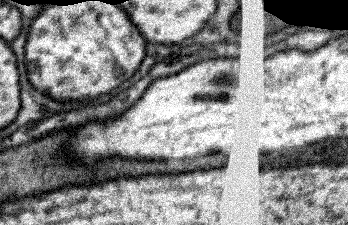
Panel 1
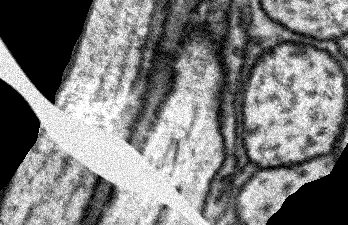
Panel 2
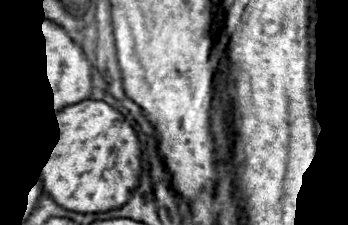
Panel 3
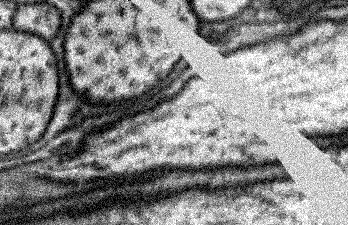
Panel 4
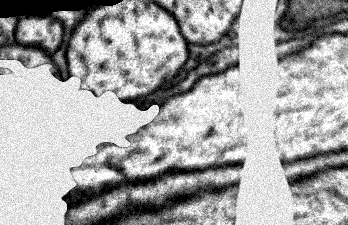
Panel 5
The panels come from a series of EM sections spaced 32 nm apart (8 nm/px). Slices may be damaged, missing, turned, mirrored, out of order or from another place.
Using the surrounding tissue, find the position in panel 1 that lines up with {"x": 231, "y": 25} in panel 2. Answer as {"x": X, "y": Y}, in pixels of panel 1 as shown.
{"x": 42, "y": 131}

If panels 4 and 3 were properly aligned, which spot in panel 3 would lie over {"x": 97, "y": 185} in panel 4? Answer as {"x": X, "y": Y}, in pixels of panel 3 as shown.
{"x": 224, "y": 194}

